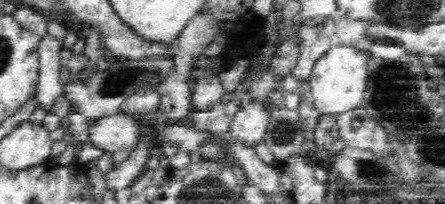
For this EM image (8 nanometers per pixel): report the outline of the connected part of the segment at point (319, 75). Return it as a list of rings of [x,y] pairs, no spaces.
[[[333,45],[328,48],[311,67],[308,79],[313,101],[319,113],[339,115],[355,108],[361,102],[369,76],[367,60],[369,54],[351,45]]]

